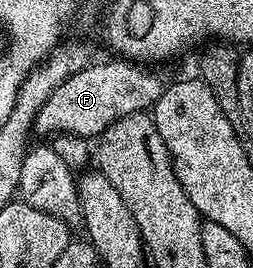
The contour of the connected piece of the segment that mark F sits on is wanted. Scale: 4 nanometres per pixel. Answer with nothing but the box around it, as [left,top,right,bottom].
[33,60,167,140]

